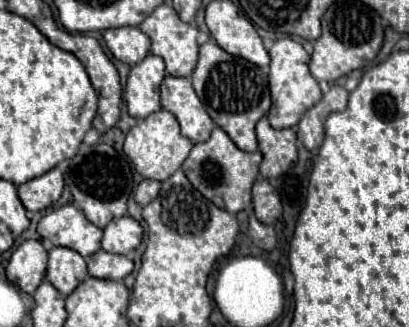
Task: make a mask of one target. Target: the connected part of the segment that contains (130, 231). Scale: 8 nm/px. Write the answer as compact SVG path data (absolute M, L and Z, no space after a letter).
M122 216L112 220L104 228L102 248L114 254L128 254L140 246L142 236L144 236L144 230L140 222L136 222L132 216Z

